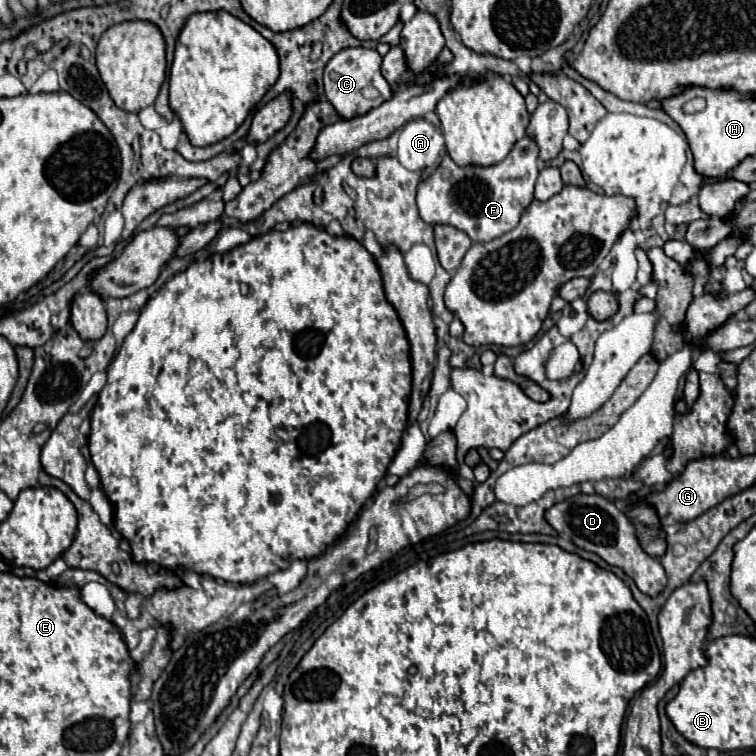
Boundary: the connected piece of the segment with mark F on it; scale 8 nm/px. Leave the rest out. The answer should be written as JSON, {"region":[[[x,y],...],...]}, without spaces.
{"region":[[[523,137],[517,141],[517,145],[511,149],[511,153],[497,165],[491,167],[459,167],[451,161],[451,157],[443,157],[441,165],[435,169],[435,173],[427,179],[421,181],[417,187],[417,205],[419,205],[419,215],[423,217],[425,223],[449,223],[461,231],[465,231],[471,241],[493,241],[511,229],[517,227],[521,213],[533,201],[533,185],[537,179],[537,145]]]}

